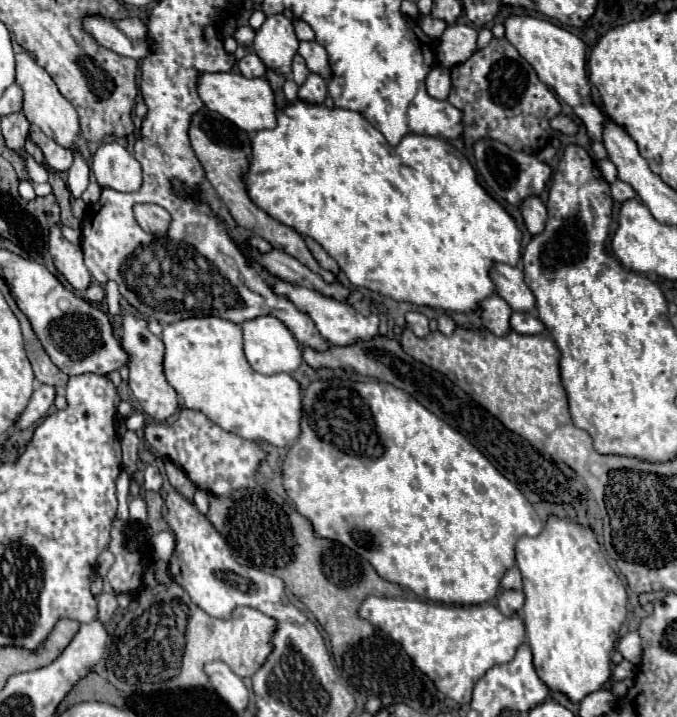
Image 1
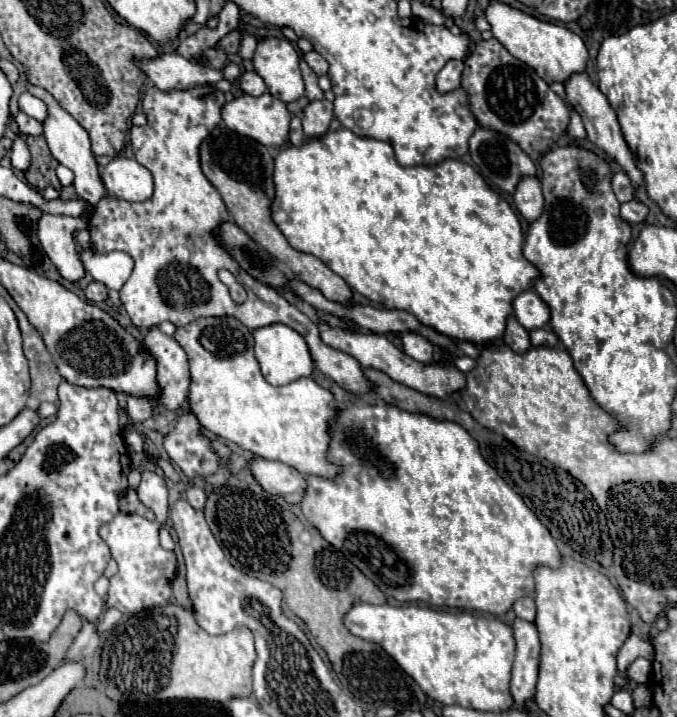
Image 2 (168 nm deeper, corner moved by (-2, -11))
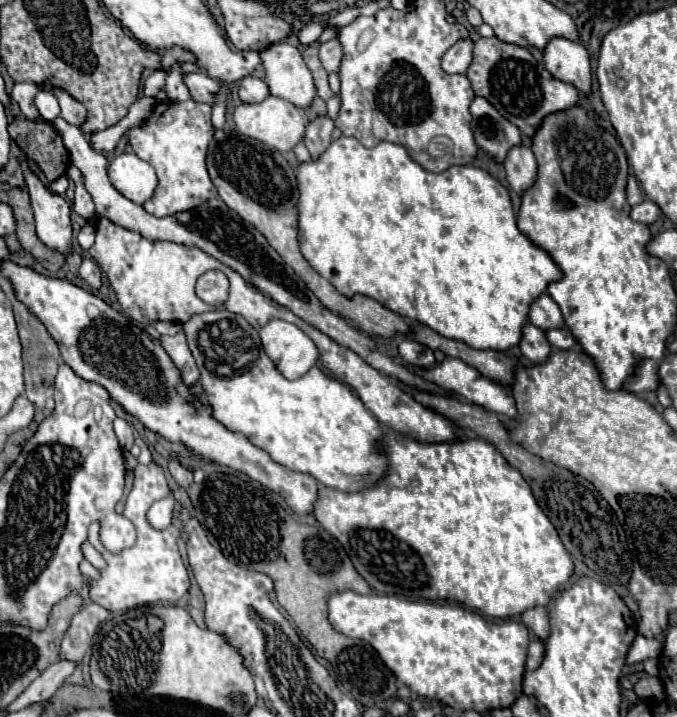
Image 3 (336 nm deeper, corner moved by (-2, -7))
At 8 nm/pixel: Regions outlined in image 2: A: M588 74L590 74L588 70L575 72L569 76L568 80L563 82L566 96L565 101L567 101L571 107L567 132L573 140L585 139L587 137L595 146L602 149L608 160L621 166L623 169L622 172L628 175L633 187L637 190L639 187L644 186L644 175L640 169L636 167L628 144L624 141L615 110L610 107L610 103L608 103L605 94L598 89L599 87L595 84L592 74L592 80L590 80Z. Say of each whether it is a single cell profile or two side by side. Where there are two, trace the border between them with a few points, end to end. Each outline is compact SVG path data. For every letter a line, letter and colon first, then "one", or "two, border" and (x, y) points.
A: two, border (571, 109), (580, 117), (587, 136)

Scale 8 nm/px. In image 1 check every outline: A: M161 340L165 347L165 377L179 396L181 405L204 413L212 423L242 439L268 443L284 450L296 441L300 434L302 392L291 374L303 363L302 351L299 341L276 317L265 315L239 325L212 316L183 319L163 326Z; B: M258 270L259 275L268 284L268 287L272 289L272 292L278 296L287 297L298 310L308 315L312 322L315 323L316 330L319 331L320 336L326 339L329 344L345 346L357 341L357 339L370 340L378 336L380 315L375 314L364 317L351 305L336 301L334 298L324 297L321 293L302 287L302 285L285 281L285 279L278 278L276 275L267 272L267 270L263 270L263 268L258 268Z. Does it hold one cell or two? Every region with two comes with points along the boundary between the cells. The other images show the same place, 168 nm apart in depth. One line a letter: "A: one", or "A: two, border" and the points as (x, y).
A: two, border (239, 325), (245, 359), (255, 370), (262, 374), (290, 374)
B: one

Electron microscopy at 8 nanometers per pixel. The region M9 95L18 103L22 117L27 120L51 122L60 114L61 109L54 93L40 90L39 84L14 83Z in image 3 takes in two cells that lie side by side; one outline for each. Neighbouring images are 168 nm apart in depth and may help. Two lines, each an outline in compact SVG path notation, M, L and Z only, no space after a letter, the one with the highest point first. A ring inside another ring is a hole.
M28 82L14 83L12 92L9 95L14 102L18 103L23 118L31 121L42 119L34 104L34 99L39 91L39 84Z
M43 90L37 92L34 104L44 121L51 122L59 116L61 111L58 99L56 99L54 93L48 93Z

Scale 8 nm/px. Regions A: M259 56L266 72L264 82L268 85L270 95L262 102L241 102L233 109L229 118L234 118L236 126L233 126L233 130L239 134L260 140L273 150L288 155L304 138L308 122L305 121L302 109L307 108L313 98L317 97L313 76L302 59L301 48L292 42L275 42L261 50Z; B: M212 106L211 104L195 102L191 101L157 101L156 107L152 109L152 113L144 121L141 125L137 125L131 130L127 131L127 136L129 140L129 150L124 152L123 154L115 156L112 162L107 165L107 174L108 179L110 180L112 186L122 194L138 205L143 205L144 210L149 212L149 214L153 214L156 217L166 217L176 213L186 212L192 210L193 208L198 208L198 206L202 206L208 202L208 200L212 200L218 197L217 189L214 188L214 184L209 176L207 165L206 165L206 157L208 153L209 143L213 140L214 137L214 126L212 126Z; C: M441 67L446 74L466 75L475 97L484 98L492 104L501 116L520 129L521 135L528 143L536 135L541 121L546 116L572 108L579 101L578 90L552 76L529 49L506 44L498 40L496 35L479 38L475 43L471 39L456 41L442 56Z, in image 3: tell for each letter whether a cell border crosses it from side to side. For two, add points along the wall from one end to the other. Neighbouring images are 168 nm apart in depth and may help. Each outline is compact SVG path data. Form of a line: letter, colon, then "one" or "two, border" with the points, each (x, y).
A: two, border (270, 95), (277, 95), (287, 99), (301, 110)
B: two, border (129, 149), (147, 161), (154, 168), (156, 174), (156, 185), (153, 193), (143, 205)
C: two, border (474, 43), (471, 62), (465, 74)

